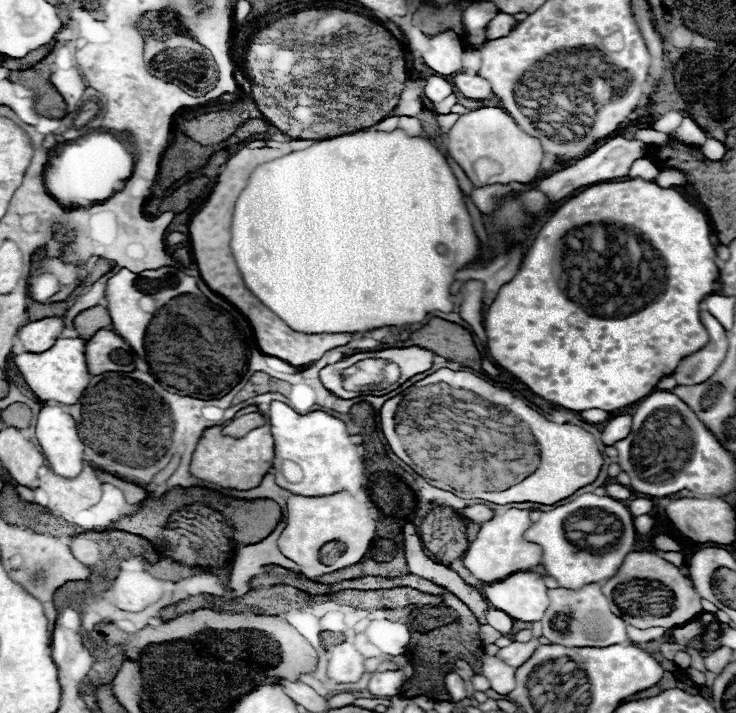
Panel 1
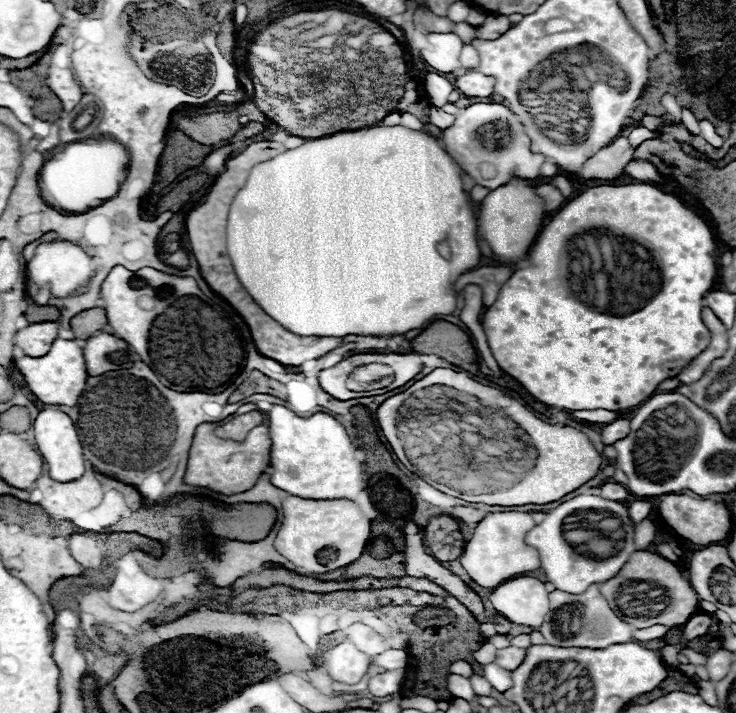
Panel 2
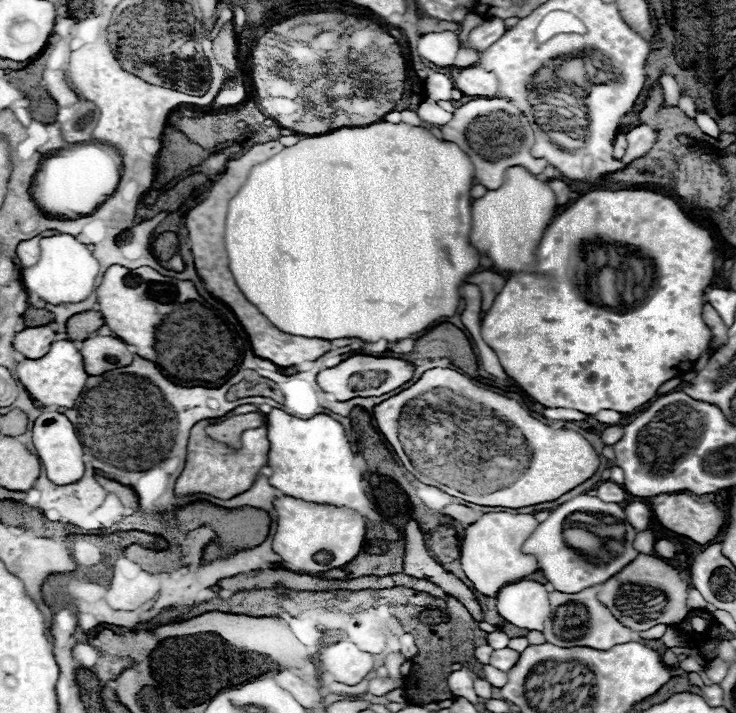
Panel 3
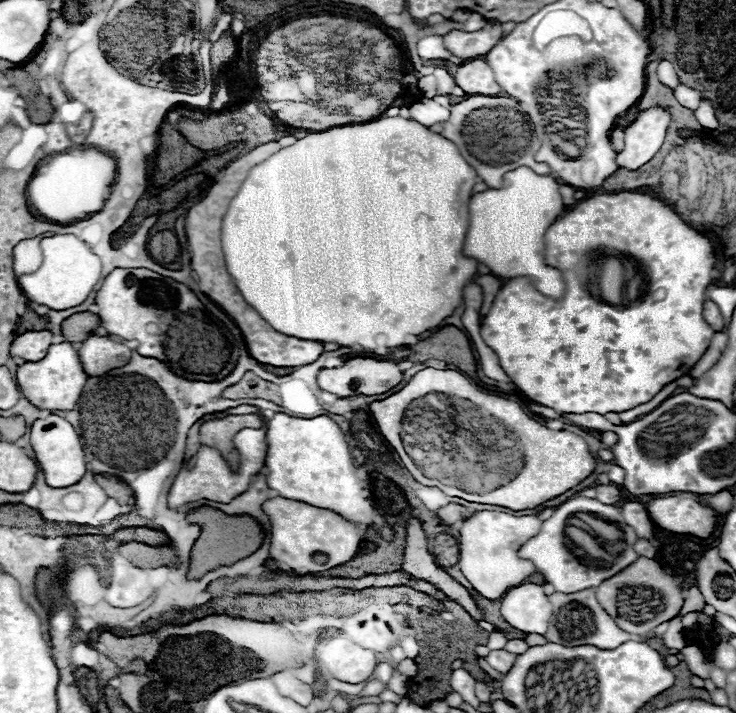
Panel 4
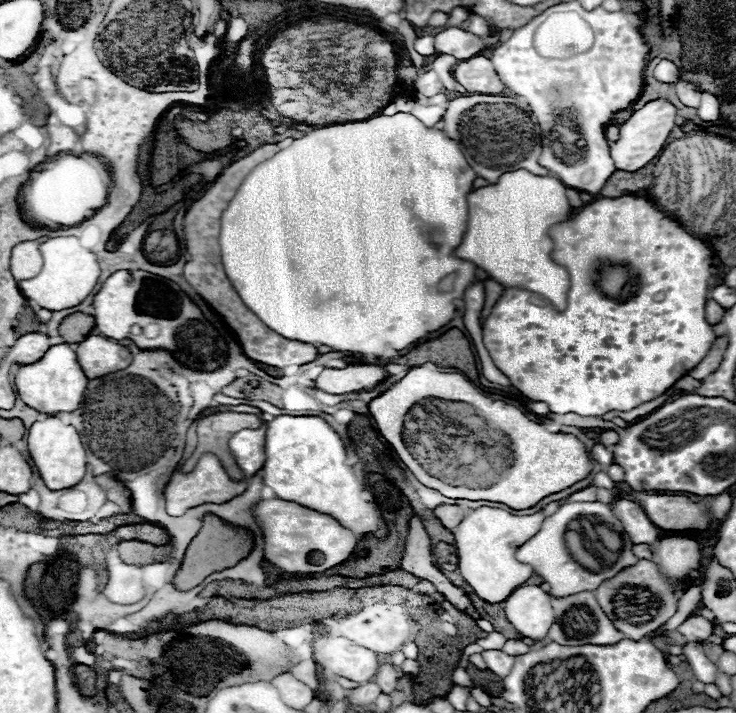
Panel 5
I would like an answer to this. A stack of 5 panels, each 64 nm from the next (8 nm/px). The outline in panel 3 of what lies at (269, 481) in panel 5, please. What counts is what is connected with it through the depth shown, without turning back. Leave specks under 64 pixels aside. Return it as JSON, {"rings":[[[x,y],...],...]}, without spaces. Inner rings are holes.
{"rings":[[[274,408],[266,416],[266,428],[270,452],[267,467],[263,467],[260,474],[267,476],[270,486],[292,498],[314,504],[350,508],[362,516],[366,514],[366,500],[360,486],[360,470],[354,464],[354,454],[340,422],[326,414],[316,414],[308,420],[302,420]]]}

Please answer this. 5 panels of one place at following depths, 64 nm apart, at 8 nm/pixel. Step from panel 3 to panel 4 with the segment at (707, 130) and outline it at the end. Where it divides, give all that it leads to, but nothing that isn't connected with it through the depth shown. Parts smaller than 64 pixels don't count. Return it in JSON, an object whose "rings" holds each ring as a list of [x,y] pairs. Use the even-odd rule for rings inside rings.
{"rings":[[[702,100],[700,106],[694,110],[694,114],[704,128],[710,128],[710,130],[718,128],[718,118],[716,118],[716,112],[714,112],[714,106],[710,100]]]}

